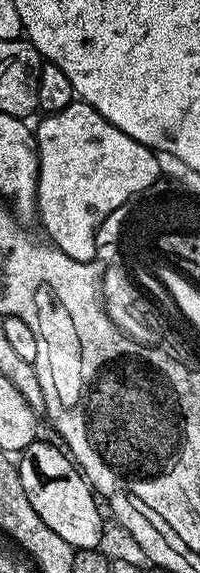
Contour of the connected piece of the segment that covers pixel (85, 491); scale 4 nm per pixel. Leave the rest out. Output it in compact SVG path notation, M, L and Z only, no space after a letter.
M36 439L32 445L25 447L23 452L18 454L17 468L21 487L25 487L25 495L29 498L33 511L37 511L37 515L41 515L41 520L56 535L61 535L65 543L69 543L76 550L98 549L104 544L104 510L90 483L80 473L79 466L58 444L55 445L50 445L43 439Z

